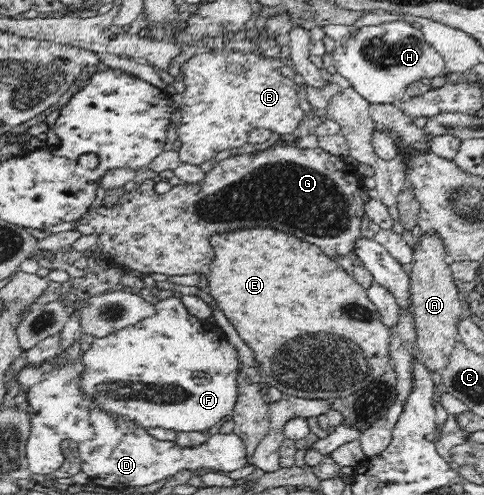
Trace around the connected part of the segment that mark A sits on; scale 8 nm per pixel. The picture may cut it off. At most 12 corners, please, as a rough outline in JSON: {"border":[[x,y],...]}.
{"border":[[436,232],[414,248],[416,358],[442,371],[458,344],[460,291]]}

